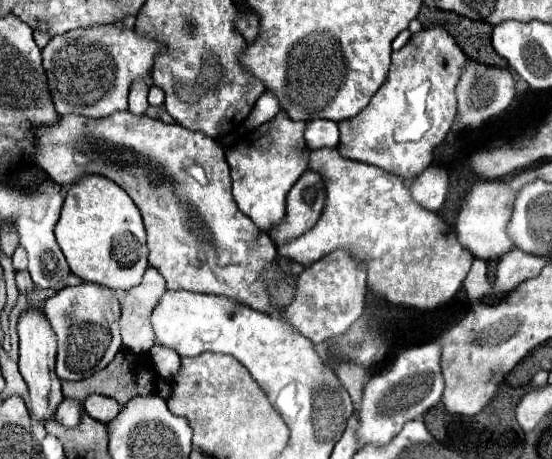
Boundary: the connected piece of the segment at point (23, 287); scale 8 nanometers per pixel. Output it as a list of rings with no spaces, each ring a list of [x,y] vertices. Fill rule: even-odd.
[[[24,270],[24,272],[16,272],[16,284],[18,284],[18,290],[22,296],[26,296],[32,288],[34,288],[34,282],[30,280],[30,274]]]

